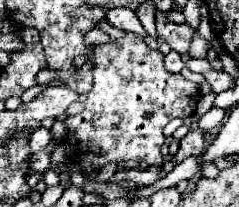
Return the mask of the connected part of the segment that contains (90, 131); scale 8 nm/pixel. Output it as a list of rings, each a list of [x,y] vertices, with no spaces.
[[[125,33],[121,39],[91,49],[93,89],[87,95],[81,115],[63,121],[63,143],[69,159],[83,175],[87,175],[87,169],[101,169],[107,163],[121,165],[131,159],[143,165],[163,165],[163,129],[171,119],[187,119],[195,113],[201,99],[199,89],[181,73],[169,73],[163,67],[163,53],[153,51],[135,33]]]

